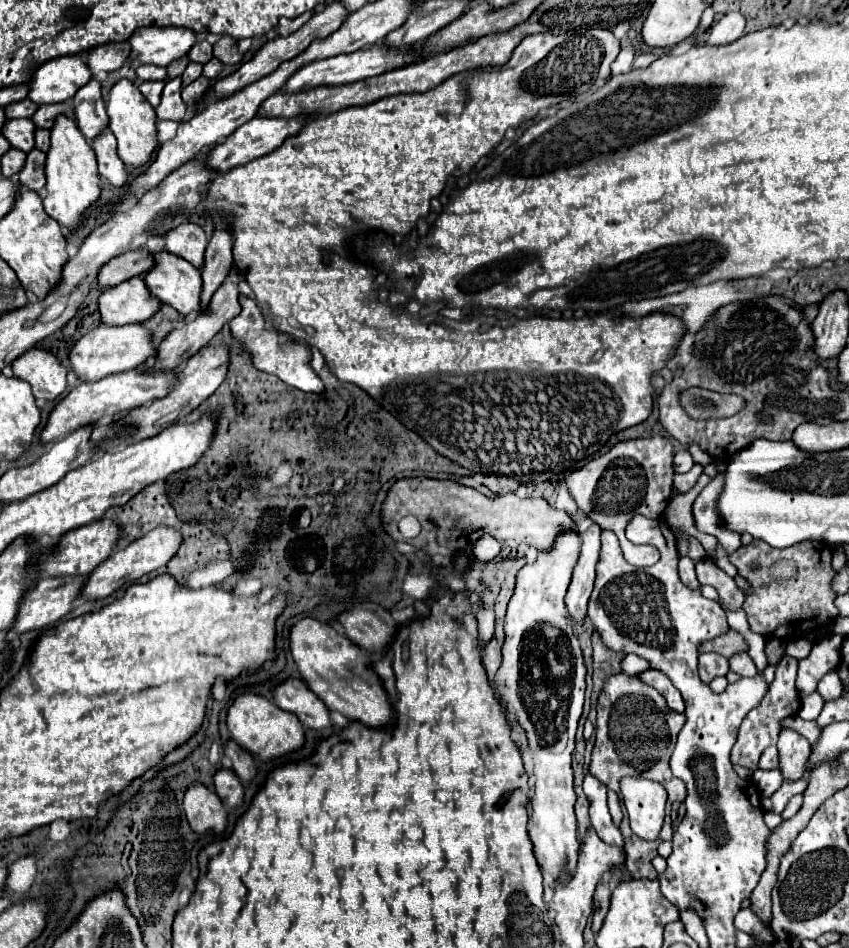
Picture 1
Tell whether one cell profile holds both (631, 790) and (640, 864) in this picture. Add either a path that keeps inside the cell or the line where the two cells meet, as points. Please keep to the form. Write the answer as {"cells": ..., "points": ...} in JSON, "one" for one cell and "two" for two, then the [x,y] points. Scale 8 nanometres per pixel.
{"cells":"two","points":[[621,795],[630,818],[630,828],[634,831],[634,834],[647,841],[657,840],[661,834]]}

